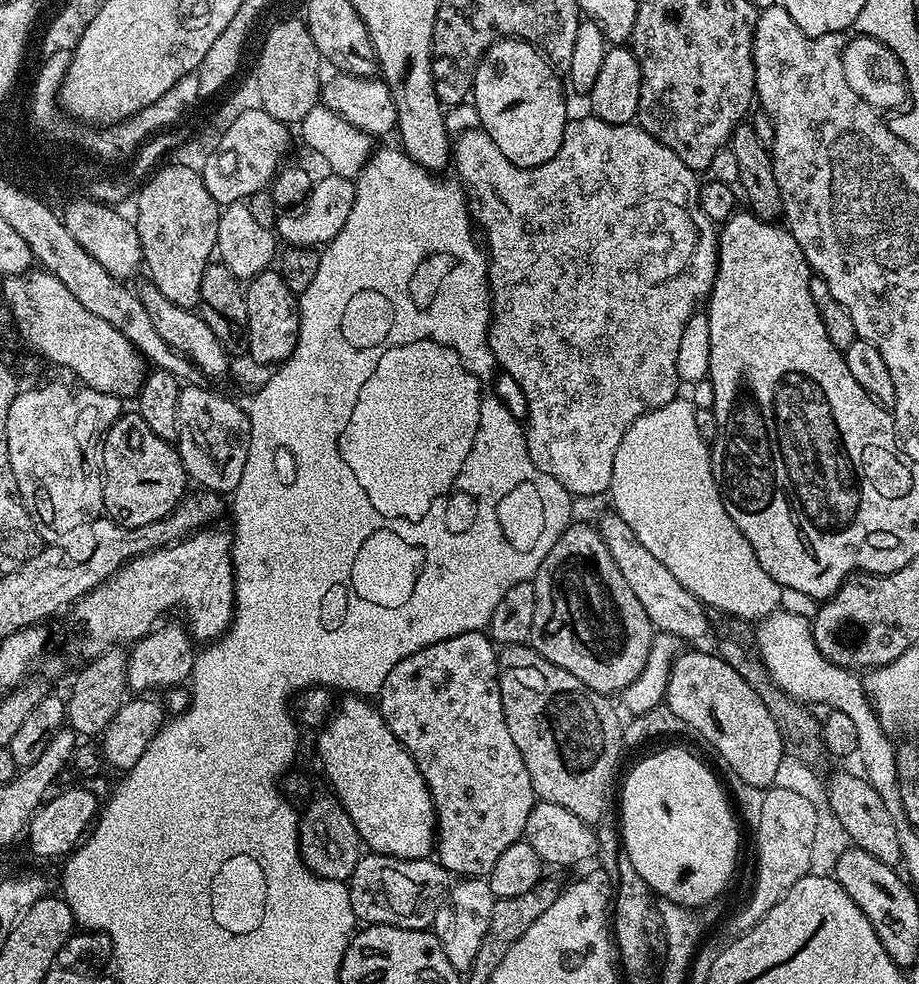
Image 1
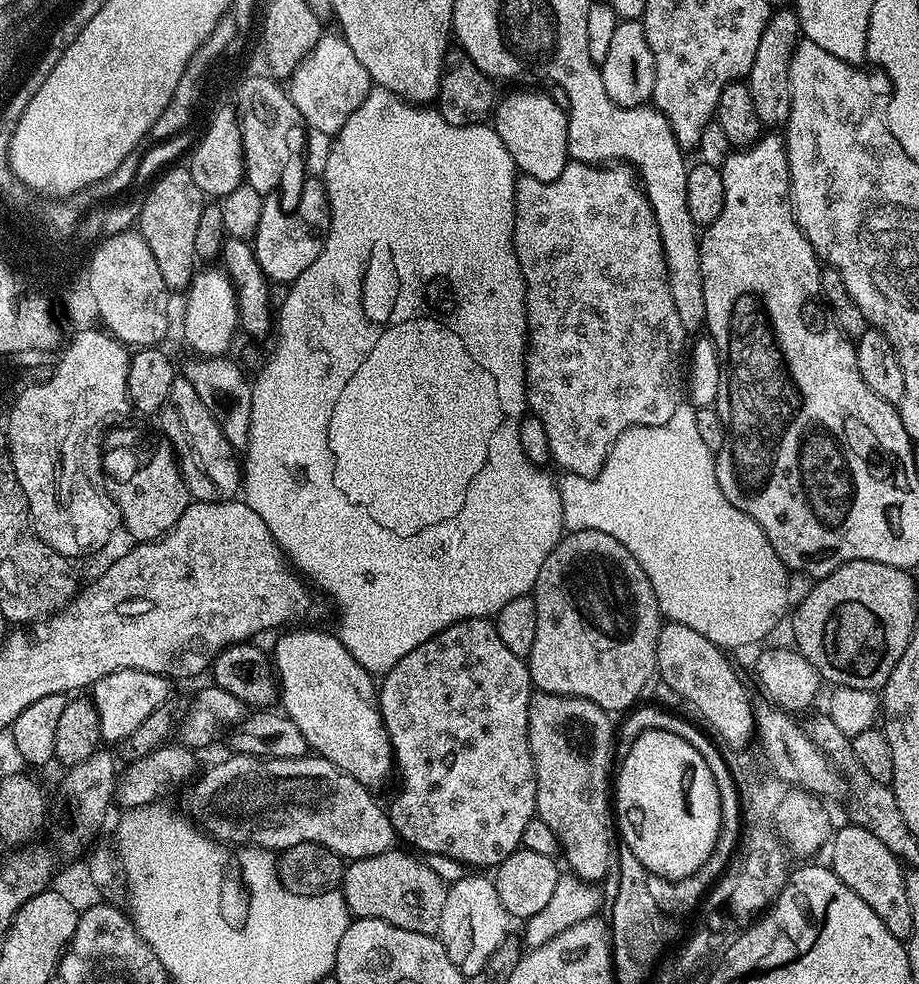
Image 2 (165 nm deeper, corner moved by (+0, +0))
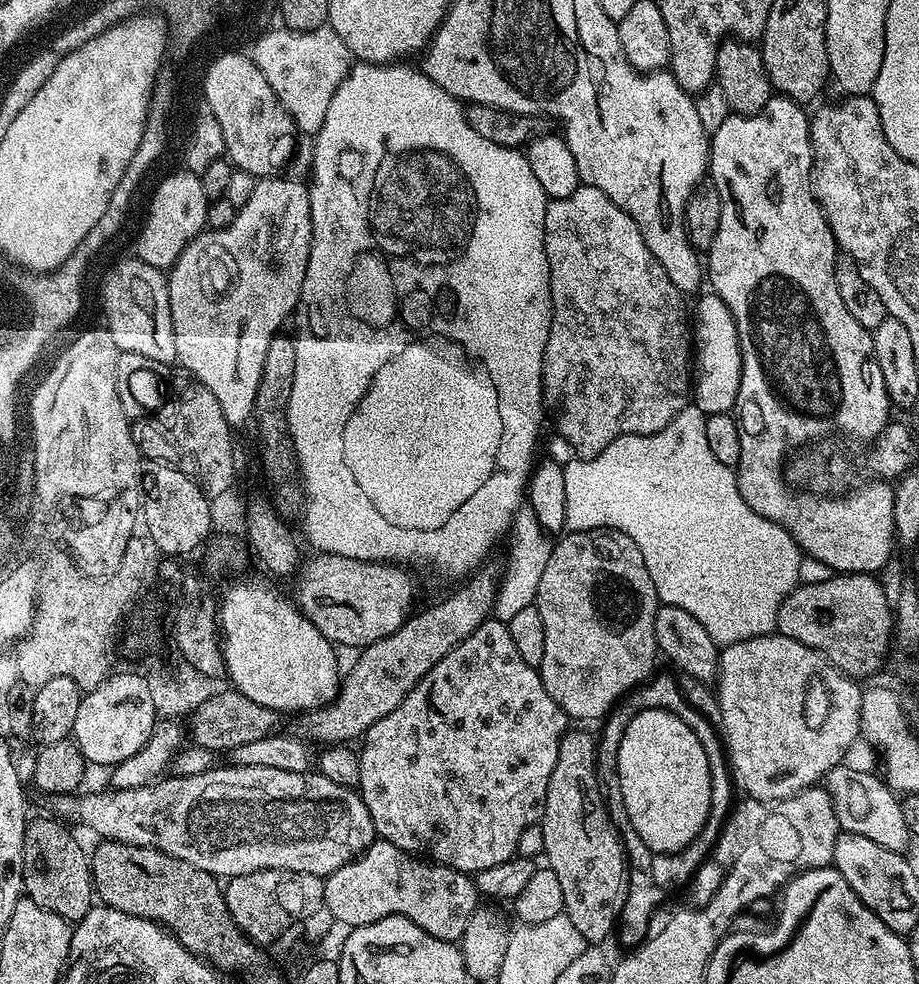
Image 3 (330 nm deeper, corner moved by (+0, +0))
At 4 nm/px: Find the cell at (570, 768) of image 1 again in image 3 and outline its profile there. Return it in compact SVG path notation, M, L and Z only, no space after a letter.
M569 730L560 737L558 762L554 762L554 774L550 774L550 786L546 790L544 815L539 821L544 839L542 853L547 867L558 874L558 883L562 885L562 898L564 899L563 913L574 922L574 927L582 934L582 938L592 946L603 945L608 935L613 935L617 927L622 906L626 906L628 893L628 874L624 843L620 841L620 834L616 830L613 817L608 817L604 809L604 800L600 797L602 781L596 771L597 741L588 732L575 732Z

